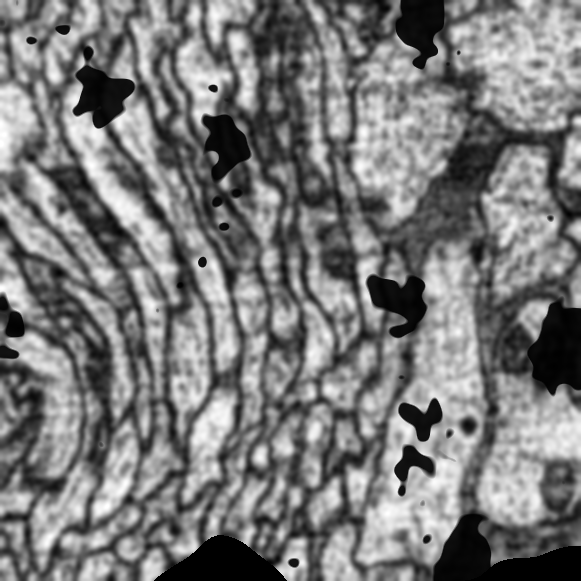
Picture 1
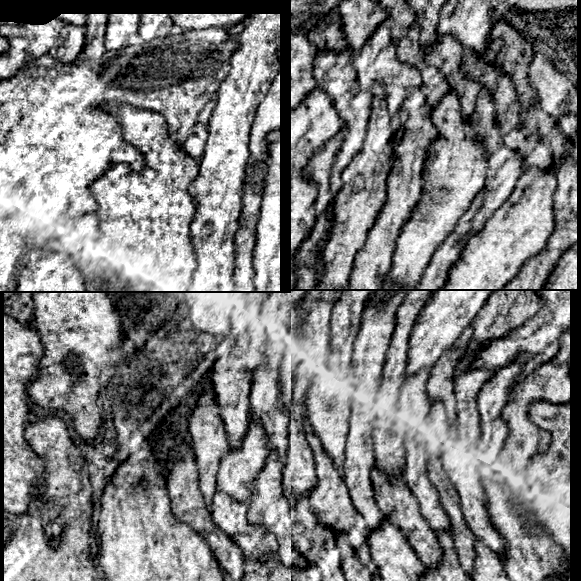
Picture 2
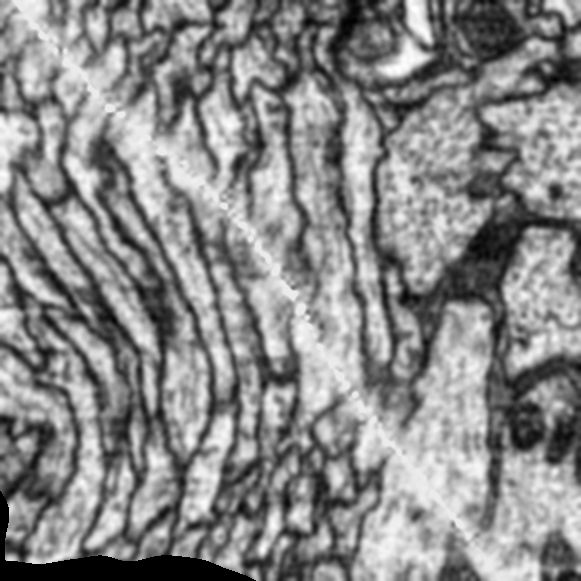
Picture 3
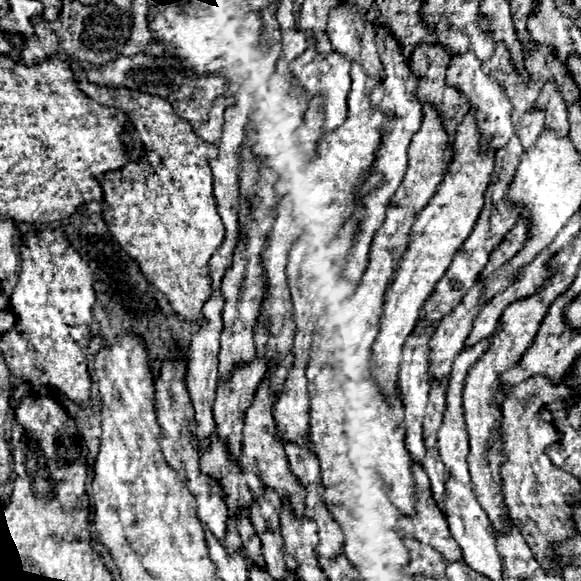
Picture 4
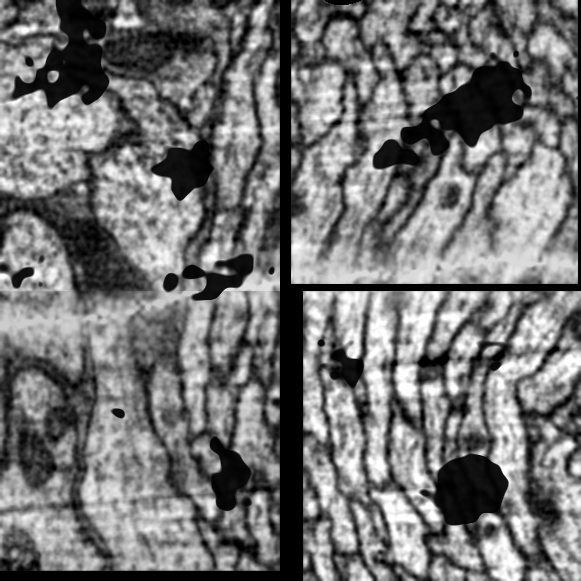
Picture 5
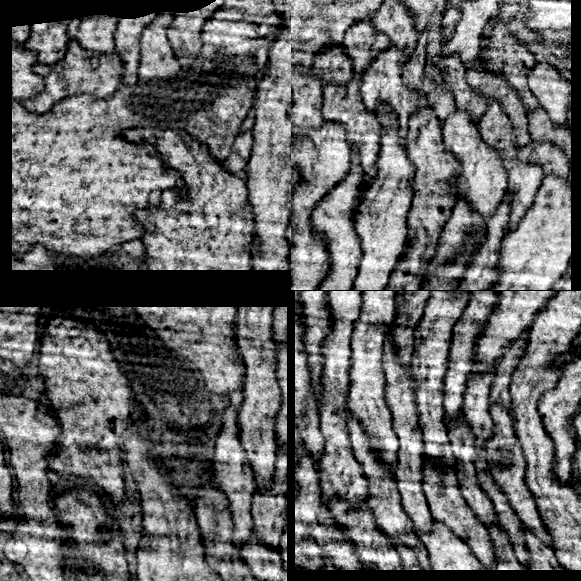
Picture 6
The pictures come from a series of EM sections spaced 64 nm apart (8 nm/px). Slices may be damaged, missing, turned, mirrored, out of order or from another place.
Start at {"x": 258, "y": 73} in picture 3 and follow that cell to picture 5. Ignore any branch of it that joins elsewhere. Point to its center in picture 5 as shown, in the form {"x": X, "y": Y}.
{"x": 319, "y": 90}

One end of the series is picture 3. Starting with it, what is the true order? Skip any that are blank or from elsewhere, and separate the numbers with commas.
3, 1, 4, 5, 6, 2

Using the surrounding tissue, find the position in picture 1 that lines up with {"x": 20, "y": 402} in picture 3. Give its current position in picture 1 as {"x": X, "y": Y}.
{"x": 24, "y": 361}

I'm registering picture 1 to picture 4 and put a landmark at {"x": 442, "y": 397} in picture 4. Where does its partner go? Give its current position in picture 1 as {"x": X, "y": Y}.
{"x": 131, "y": 351}

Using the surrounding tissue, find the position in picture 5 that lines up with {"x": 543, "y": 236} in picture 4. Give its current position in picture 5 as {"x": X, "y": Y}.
{"x": 535, "y": 240}

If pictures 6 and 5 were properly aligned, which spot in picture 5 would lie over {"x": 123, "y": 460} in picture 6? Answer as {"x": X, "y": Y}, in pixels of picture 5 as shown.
{"x": 84, "y": 354}

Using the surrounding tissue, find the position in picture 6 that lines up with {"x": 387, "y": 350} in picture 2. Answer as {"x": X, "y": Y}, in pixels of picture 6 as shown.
{"x": 445, "y": 373}

